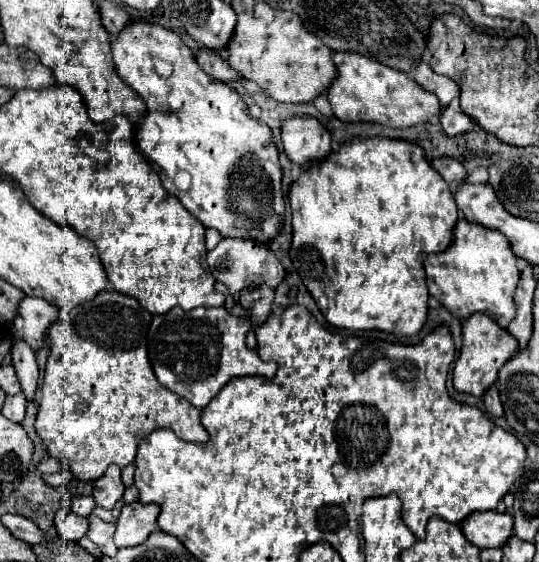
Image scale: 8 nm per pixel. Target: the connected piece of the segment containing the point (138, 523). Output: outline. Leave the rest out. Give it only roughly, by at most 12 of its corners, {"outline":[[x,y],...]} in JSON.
{"outline":[[125,504],[115,544],[137,546],[157,528],[157,504]]}

